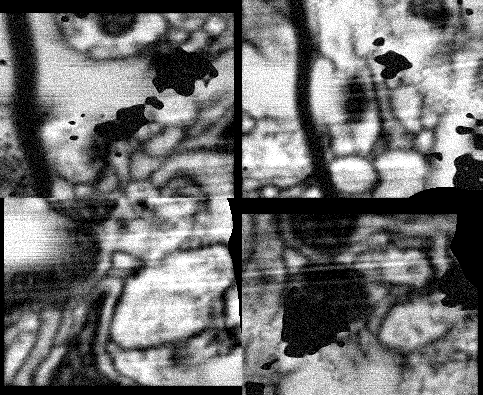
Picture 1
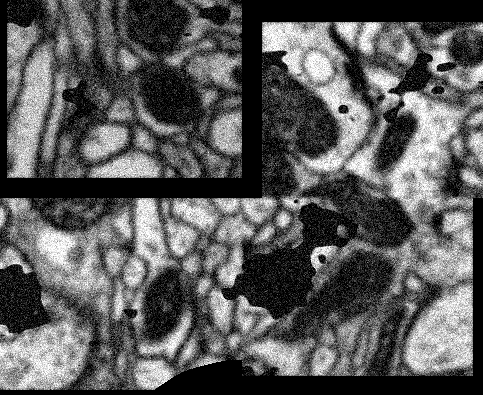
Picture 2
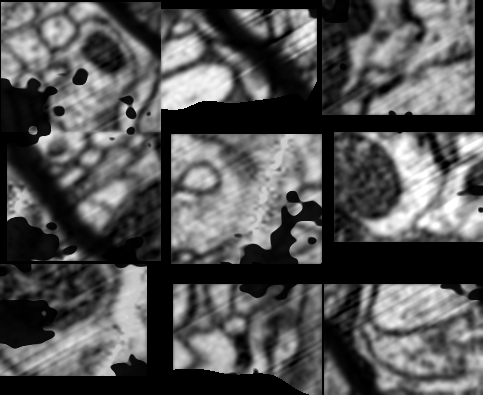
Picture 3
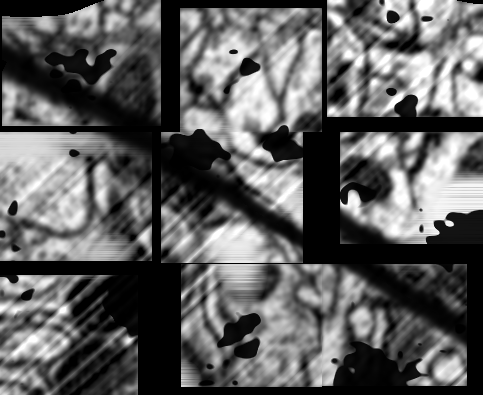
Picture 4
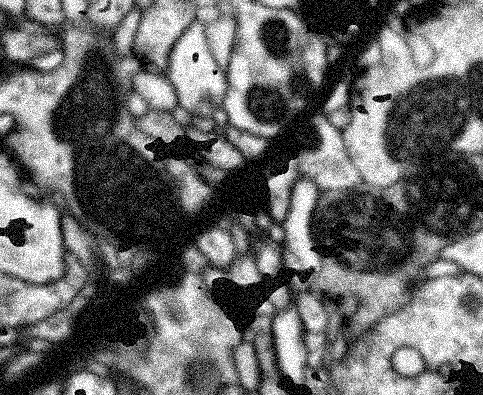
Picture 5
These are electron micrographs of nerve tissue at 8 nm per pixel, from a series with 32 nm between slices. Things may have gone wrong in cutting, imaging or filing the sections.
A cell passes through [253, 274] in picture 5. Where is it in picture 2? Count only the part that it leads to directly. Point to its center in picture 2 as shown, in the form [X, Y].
[408, 155]

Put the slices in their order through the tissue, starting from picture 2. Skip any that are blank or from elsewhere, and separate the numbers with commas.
2, 1, 3, 4, 5

